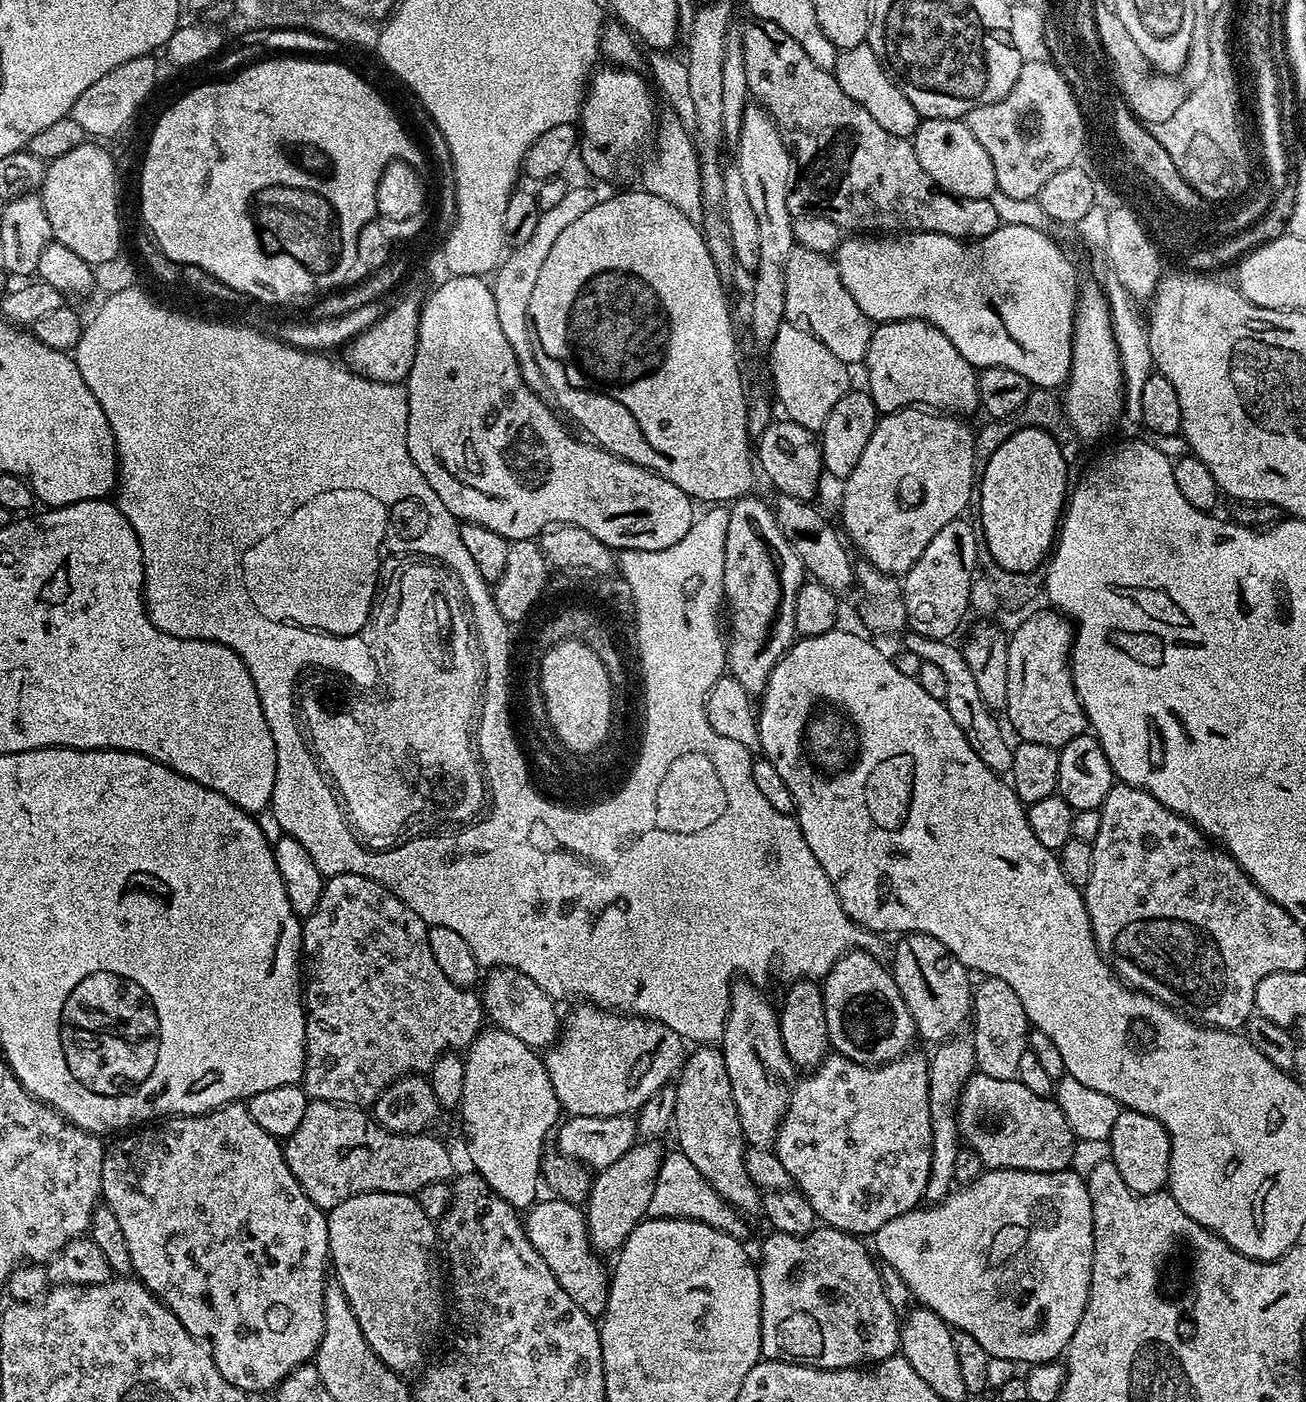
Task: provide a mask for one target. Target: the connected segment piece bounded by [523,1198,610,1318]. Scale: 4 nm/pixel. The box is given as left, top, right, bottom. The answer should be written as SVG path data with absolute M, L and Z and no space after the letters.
M541 1199L527 1209L523 1217L526 1234L534 1250L542 1254L542 1262L546 1262L554 1278L558 1278L562 1290L566 1290L566 1294L574 1298L576 1305L586 1315L599 1318L604 1315L604 1307L608 1301L609 1269L604 1269L603 1262L599 1260L601 1257L594 1251L589 1240L585 1213L571 1200L551 1199Z

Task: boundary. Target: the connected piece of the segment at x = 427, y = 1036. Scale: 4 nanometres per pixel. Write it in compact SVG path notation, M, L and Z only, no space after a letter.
M338 874L325 879L322 898L318 898L318 906L302 924L302 956L306 961L306 979L302 984L302 1003L306 1022L302 1087L312 1100L325 1100L331 1104L349 1106L372 1106L401 1076L431 1073L434 1062L445 1052L467 1050L485 1027L486 1015L481 997L475 991L454 986L454 982L450 982L450 978L442 974L438 962L434 962L434 954L430 954L428 930L429 925L425 924L422 918L418 918L418 914L414 914L410 906L403 904L392 891L382 887L377 880L358 874Z

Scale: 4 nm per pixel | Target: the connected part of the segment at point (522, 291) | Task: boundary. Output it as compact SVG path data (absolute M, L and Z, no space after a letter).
M588 184L570 186L566 190L566 195L559 200L555 206L543 209L540 213L537 229L529 241L522 246L511 249L497 267L492 281L492 293L494 294L495 309L498 313L498 322L501 323L502 332L506 335L506 340L510 348L514 350L515 357L518 358L519 368L528 368L528 360L532 364L538 364L534 355L536 343L532 339L531 324L528 321L531 293L535 287L535 280L538 279L539 271L542 268L546 257L550 254L551 247L554 246L555 239L577 218L582 218L594 206L599 204L602 193L596 188L591 188Z

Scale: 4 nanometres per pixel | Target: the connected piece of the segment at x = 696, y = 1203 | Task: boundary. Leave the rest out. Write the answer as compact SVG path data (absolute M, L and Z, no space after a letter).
M678 1150L669 1151L664 1157L661 1169L658 1170L657 1185L654 1186L654 1195L651 1197L647 1215L654 1220L702 1222L731 1236L743 1237L744 1224L740 1221L743 1220L741 1213L726 1203L718 1194L718 1190L714 1190L714 1186L710 1186L710 1182L706 1182L702 1174L698 1174L694 1162L690 1162L690 1158L686 1158L686 1154Z

